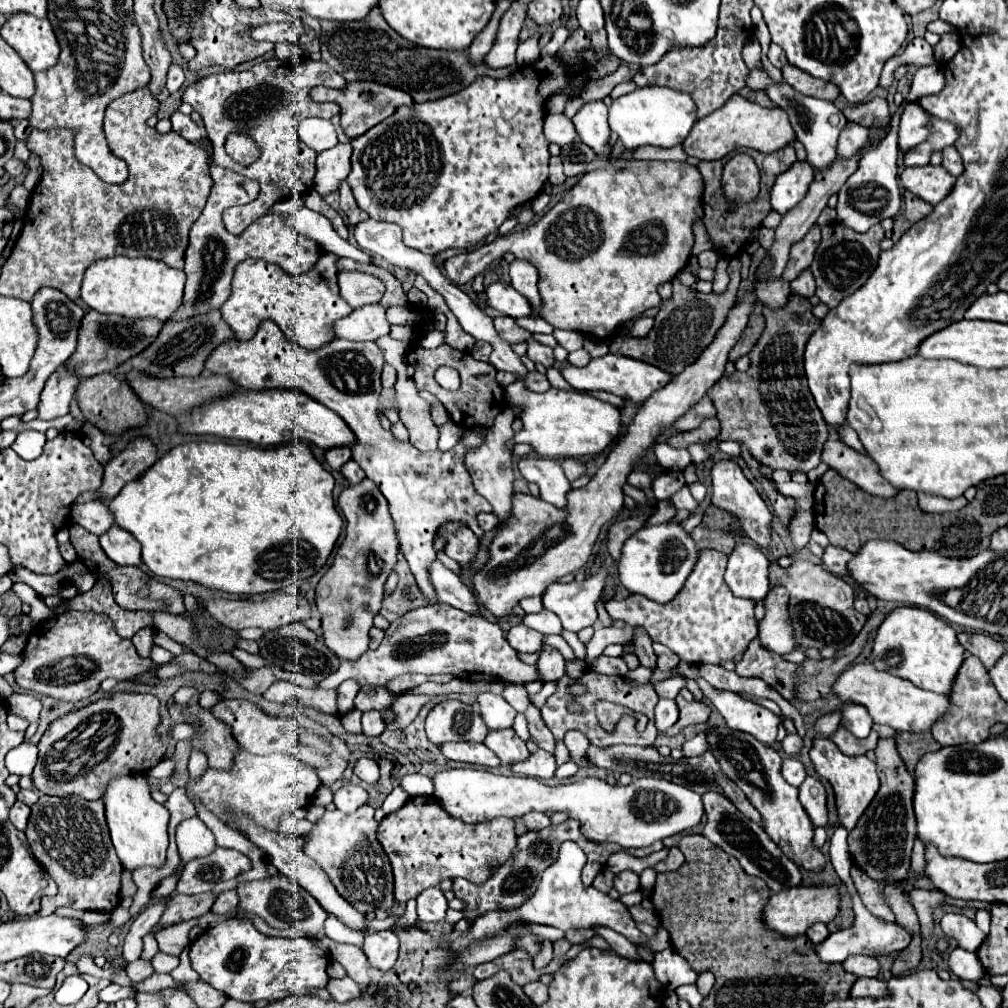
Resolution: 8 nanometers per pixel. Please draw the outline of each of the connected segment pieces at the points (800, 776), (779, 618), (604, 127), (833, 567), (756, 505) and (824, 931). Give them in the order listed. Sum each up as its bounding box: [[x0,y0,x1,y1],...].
[[782,756,806,786],[758,590,794,654],[572,100,610,156],[822,546,852,578],[710,460,772,548],[806,922,828,942]]

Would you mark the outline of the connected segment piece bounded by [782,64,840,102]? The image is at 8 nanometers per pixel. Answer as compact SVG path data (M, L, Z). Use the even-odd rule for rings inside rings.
M786 64L782 74L784 74L784 80L794 90L798 90L800 94L822 98L822 100L830 100L830 102L834 102L838 98L838 94L840 94L840 88L836 84L820 80L820 78L814 78L814 76L808 76L804 70L800 70L800 68L792 66L792 64Z

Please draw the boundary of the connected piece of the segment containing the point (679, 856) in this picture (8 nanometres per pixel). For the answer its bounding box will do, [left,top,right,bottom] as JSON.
[654,846,684,872]

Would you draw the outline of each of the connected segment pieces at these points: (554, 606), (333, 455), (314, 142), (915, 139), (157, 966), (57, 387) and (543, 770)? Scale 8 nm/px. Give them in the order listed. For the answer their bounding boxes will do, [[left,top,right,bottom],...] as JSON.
[[542,572,606,632],[326,448,352,470],[300,118,338,152],[898,104,932,152],[152,952,180,972],[36,366,80,420],[508,750,556,780]]

